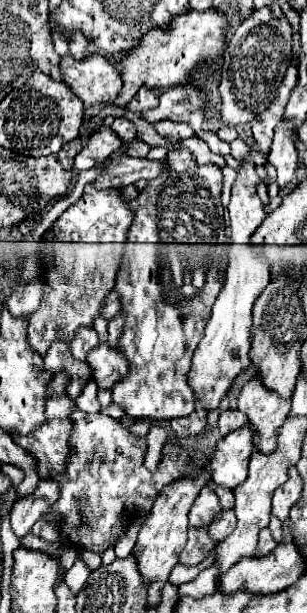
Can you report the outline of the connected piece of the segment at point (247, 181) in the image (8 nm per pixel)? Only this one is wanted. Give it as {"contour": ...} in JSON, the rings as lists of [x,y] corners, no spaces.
{"contour":[[[241,159],[237,169],[237,179],[231,187],[231,203],[229,203],[229,217],[231,217],[231,243],[251,243],[249,237],[253,231],[263,223],[265,209],[257,197],[259,175],[255,171],[255,163]]]}

